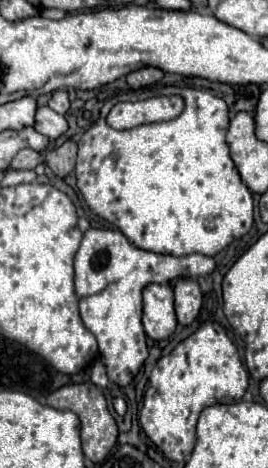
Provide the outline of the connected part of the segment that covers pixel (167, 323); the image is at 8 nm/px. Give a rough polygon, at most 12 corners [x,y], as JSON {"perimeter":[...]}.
{"perimeter":[[173,288],[143,290],[142,323],[153,340],[177,328]]}

